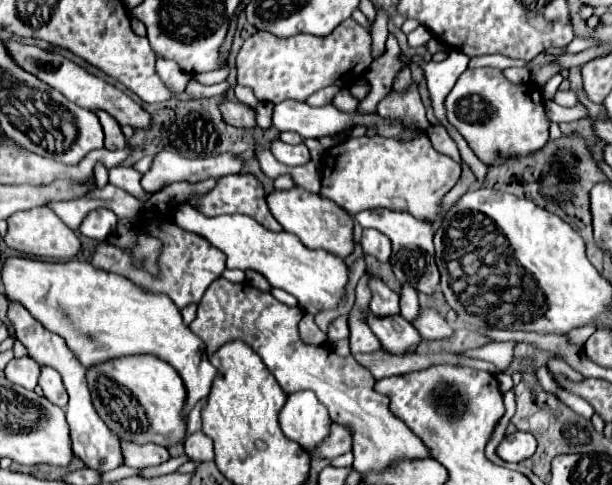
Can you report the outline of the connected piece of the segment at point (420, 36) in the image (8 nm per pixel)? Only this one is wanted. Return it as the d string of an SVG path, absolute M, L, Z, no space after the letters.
M419 26L419 28L417 28L417 30L413 30L411 34L407 34L407 38L409 38L409 46L417 48L417 46L425 46L425 44L433 38L433 34L431 34L431 30L429 30L429 28Z

